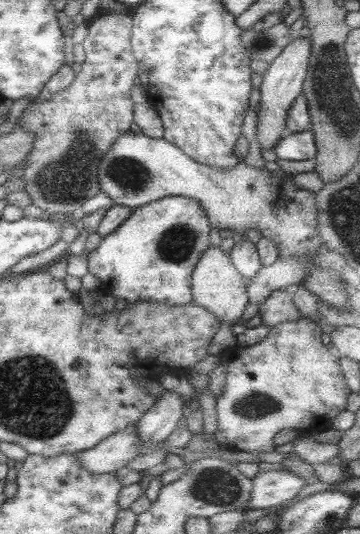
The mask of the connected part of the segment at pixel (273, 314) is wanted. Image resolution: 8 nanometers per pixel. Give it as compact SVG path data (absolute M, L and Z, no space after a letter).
M286 289L270 293L270 296L260 304L259 314L262 316L262 325L269 329L283 322L301 319L299 309L292 302L292 294Z

